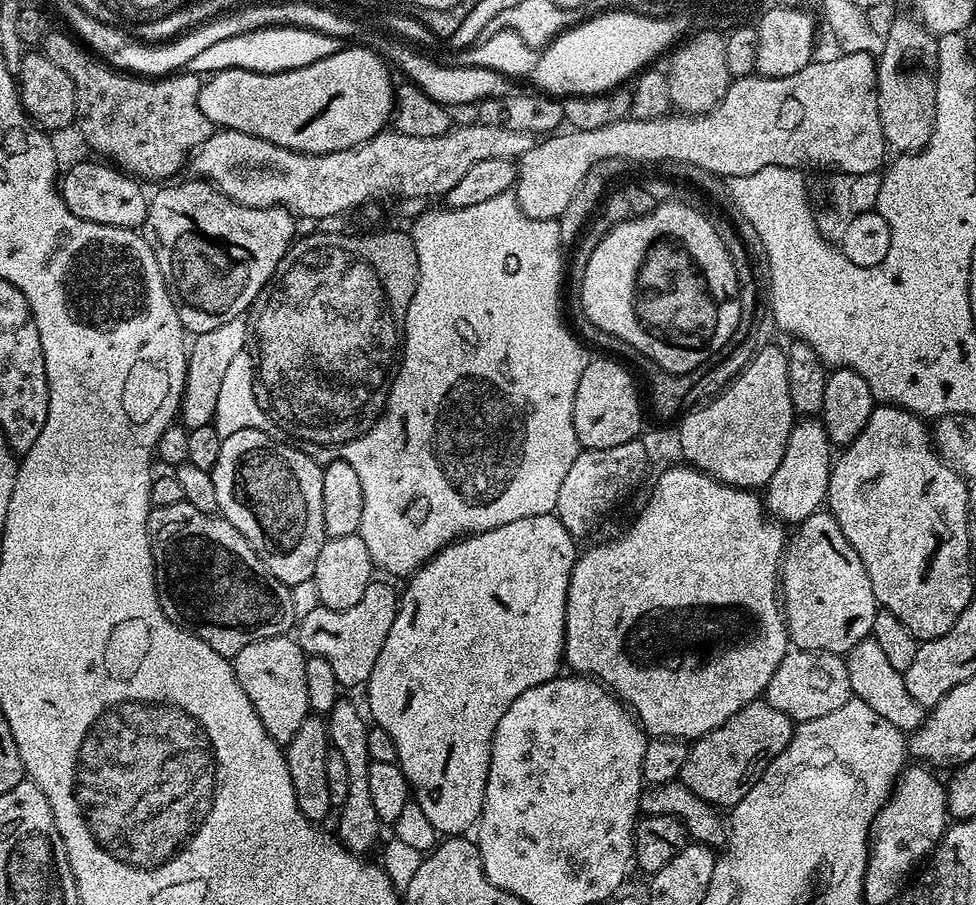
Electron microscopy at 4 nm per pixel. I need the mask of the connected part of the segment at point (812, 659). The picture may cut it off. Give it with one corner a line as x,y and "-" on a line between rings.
789,650
782,658
782,662
778,662
778,670
774,670
774,676
766,686
763,699
767,700
770,706
774,706
774,710
782,710
782,714
786,714
794,722
813,720
822,718
822,714
831,714
834,710
838,710
838,706
846,706
846,702
853,699
850,674
844,662
845,657
834,652

